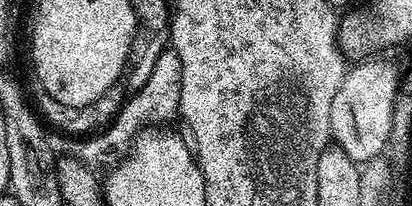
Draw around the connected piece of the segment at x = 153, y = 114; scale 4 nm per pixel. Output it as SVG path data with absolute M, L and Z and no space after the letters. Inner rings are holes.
M165 47L160 50L154 67L151 68L150 77L141 89L133 92L120 106L119 113L114 120L103 131L97 132L93 141L88 141L84 145L84 150L78 156L85 165L97 167L96 165L107 166L115 162L117 158L128 152L133 141L136 140L137 133L145 127L155 126L156 121L177 120L180 112L180 96L182 95L182 59L178 59L176 50Z

